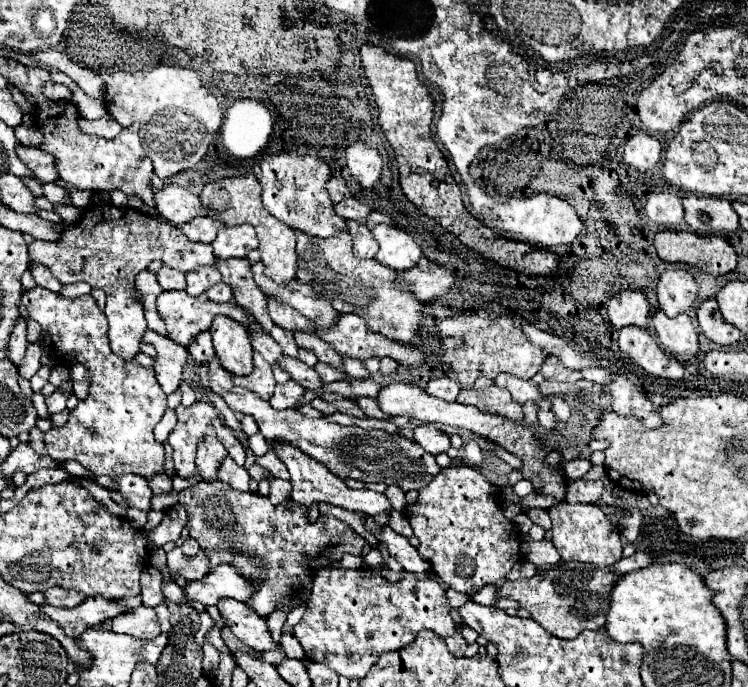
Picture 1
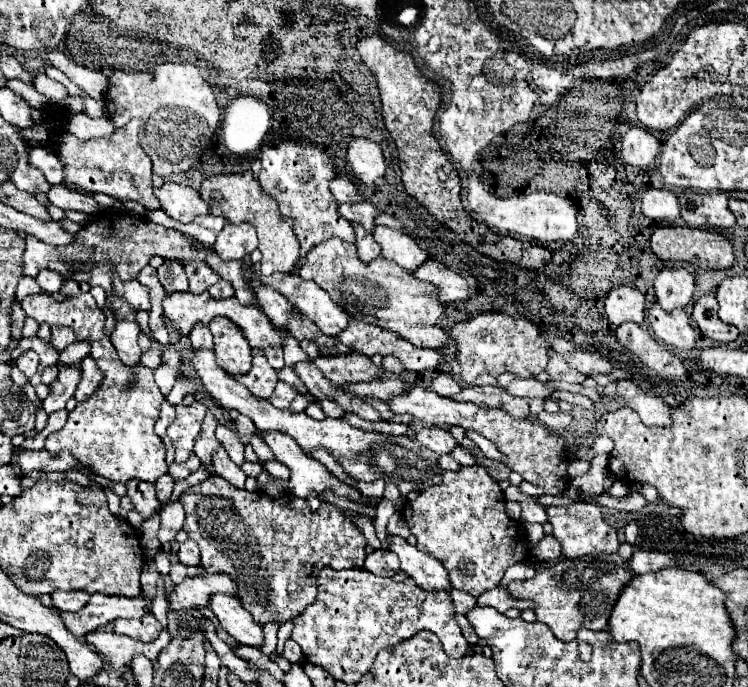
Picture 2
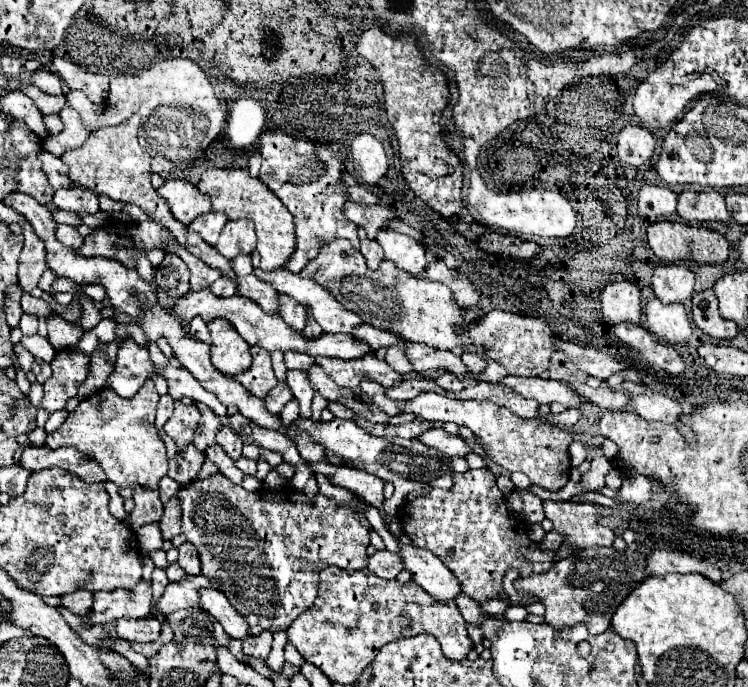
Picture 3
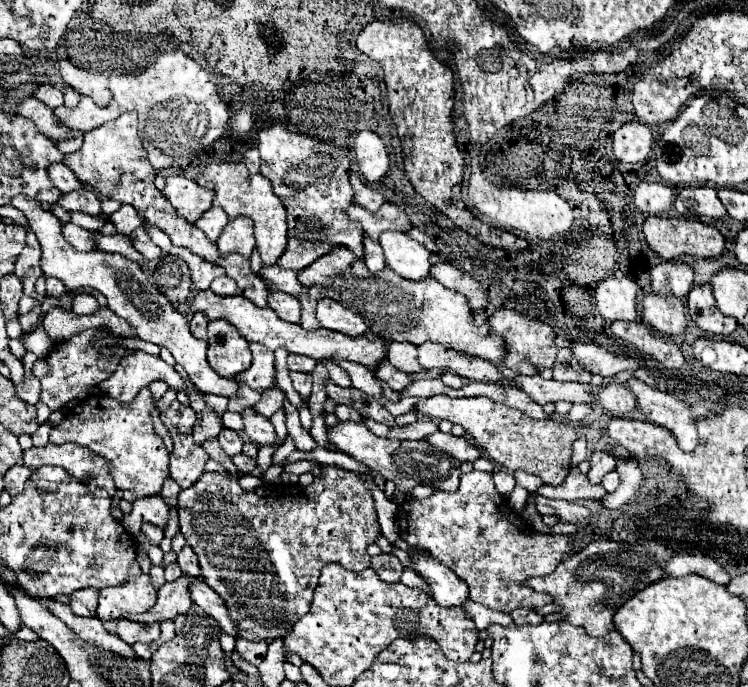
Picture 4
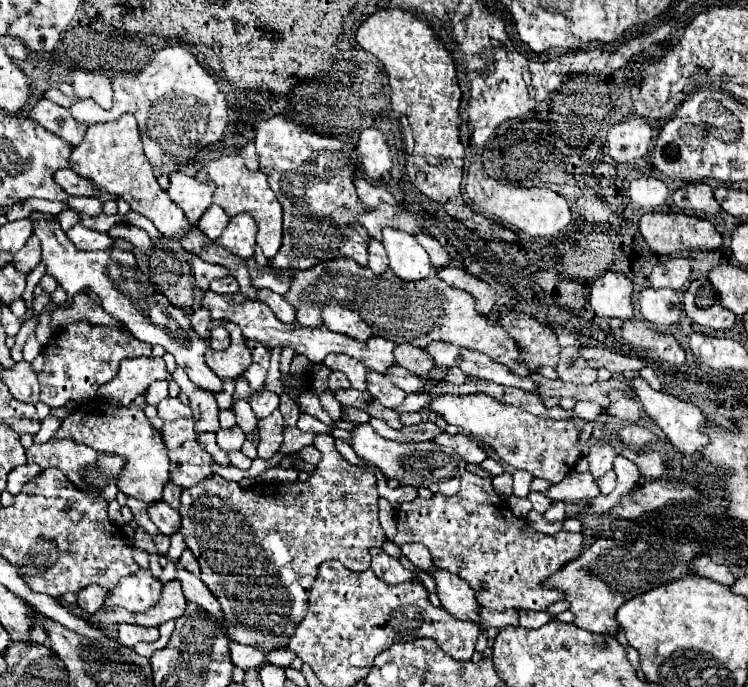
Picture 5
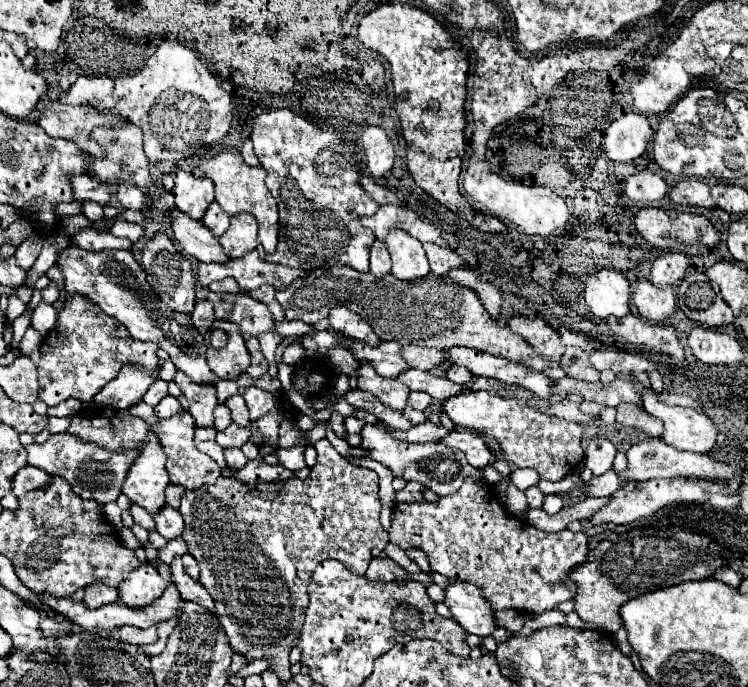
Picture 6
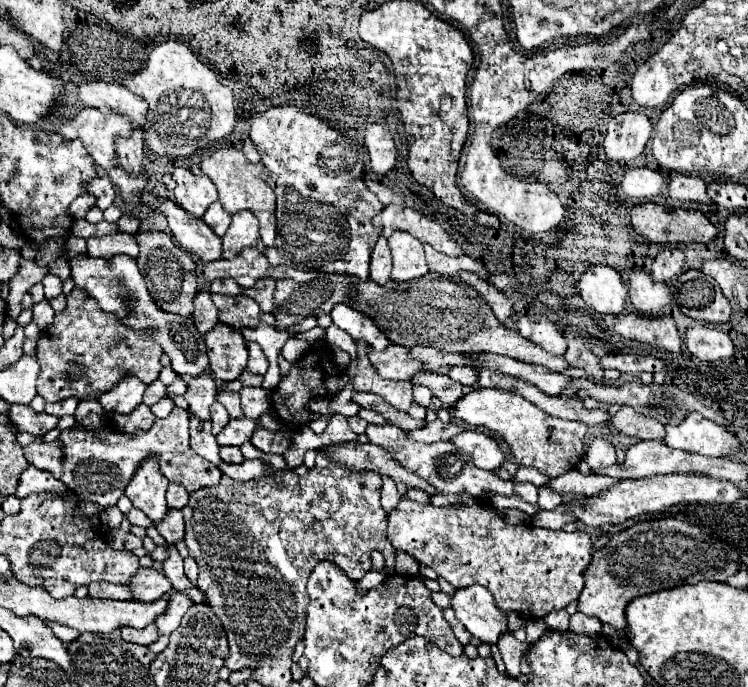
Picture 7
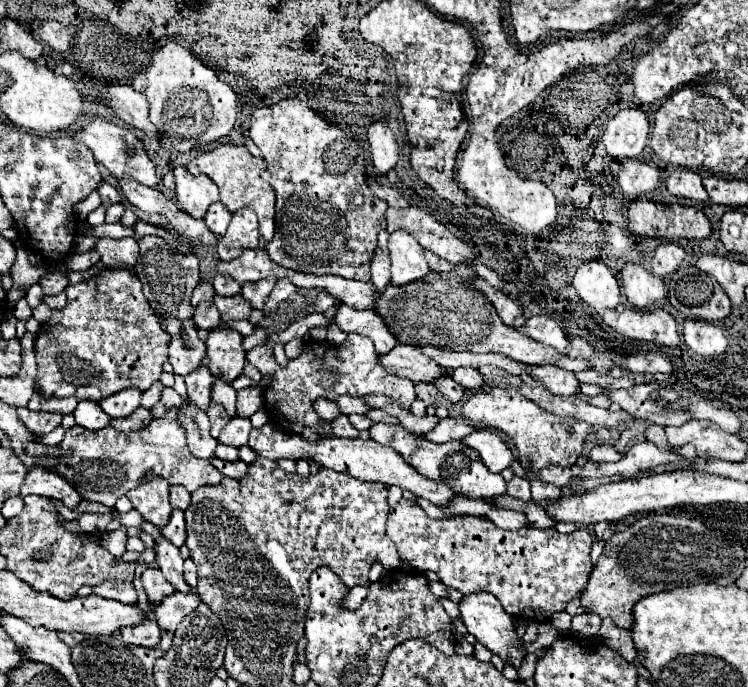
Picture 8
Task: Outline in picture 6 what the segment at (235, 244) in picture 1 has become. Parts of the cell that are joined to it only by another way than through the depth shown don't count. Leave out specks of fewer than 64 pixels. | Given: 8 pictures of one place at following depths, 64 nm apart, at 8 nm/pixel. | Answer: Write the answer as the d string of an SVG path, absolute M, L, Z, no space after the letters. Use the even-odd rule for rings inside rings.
M248 212L232 216L230 228L220 236L220 244L230 258L240 258L252 252L258 244L258 224Z

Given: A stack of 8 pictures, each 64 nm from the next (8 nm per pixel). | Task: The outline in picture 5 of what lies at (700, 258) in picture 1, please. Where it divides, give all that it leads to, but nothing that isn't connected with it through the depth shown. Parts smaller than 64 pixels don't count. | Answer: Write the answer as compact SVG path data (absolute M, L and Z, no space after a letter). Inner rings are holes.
M648 212L640 218L640 234L644 236L646 244L658 254L674 254L674 252L694 252L704 250L712 252L722 244L722 236L718 230L704 218L688 216L682 212Z

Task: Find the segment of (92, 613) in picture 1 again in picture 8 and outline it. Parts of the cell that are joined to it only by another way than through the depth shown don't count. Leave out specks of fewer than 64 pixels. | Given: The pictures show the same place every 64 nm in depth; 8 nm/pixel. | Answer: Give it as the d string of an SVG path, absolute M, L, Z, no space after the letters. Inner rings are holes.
M146 568L144 574L142 574L142 584L144 584L144 590L146 590L146 596L148 596L148 602L152 602L154 606L174 594L176 590L172 588L172 584L168 584L168 580L164 580L162 572L158 568Z

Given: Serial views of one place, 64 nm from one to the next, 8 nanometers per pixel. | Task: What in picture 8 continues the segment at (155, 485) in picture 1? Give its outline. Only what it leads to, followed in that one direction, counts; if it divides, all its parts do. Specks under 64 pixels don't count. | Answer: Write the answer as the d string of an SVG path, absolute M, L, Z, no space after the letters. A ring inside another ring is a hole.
M172 486L170 488L170 504L172 504L172 508L186 510L190 506L190 492L184 486Z

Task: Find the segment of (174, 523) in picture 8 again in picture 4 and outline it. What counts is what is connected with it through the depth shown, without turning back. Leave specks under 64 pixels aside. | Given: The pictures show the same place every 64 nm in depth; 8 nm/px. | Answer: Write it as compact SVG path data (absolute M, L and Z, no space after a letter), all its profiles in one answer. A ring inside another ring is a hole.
M160 496L136 498L132 512L128 516L124 516L124 520L122 520L124 528L128 528L128 532L132 532L132 536L136 536L140 532L140 526L144 522L156 524L158 528L164 528L164 524L168 522L168 506L164 504L164 500Z

